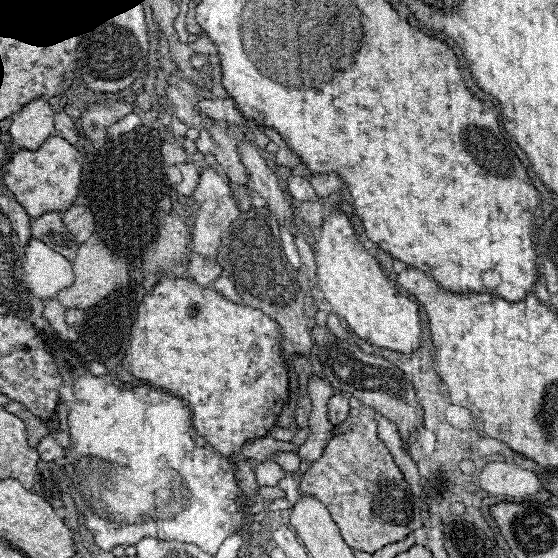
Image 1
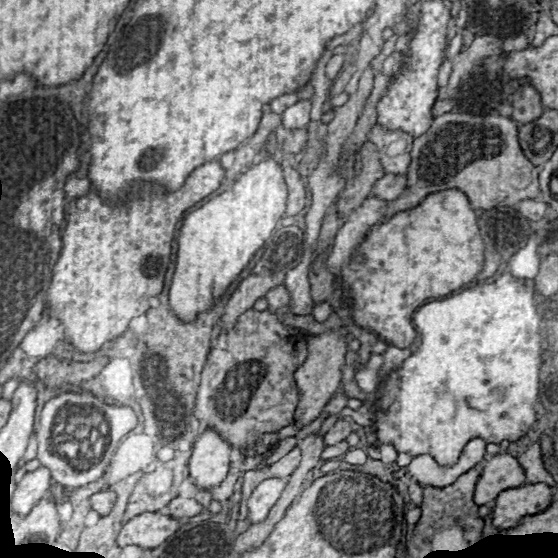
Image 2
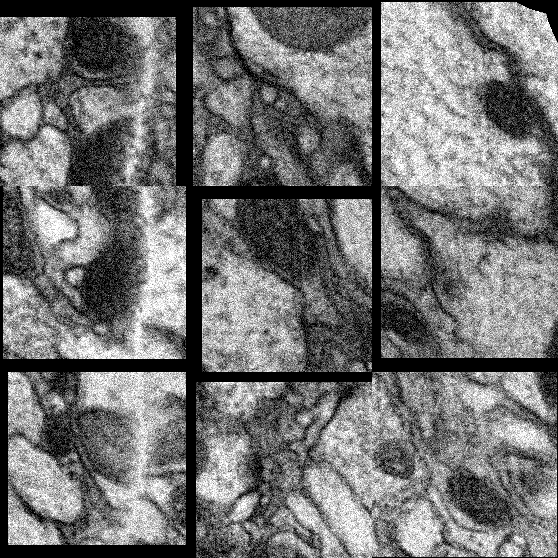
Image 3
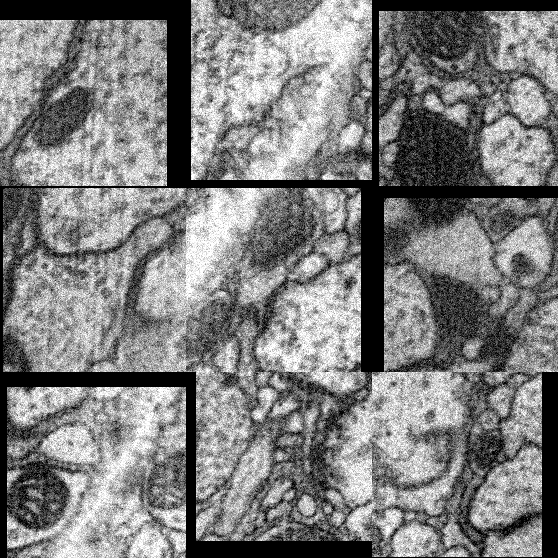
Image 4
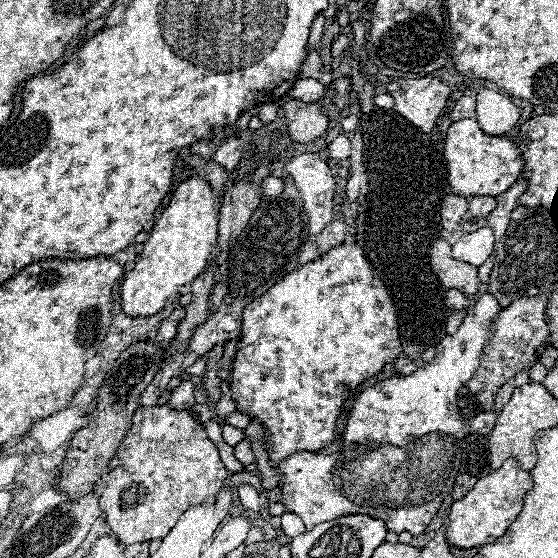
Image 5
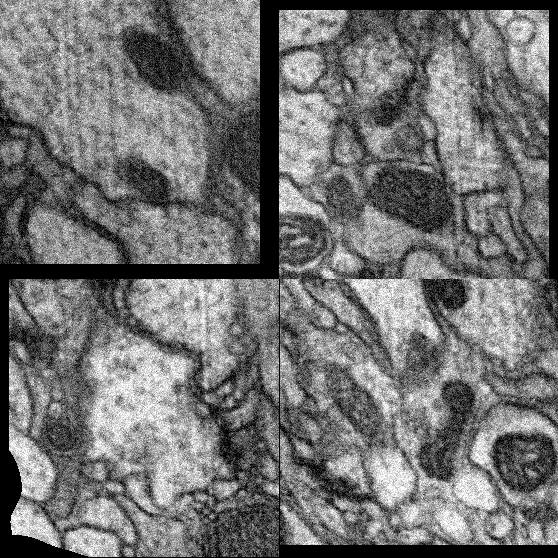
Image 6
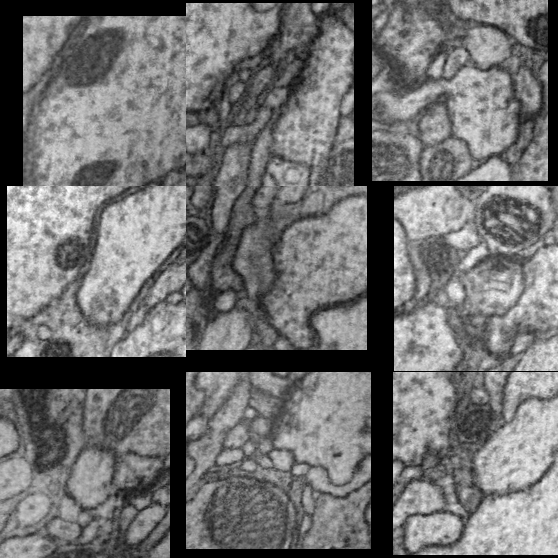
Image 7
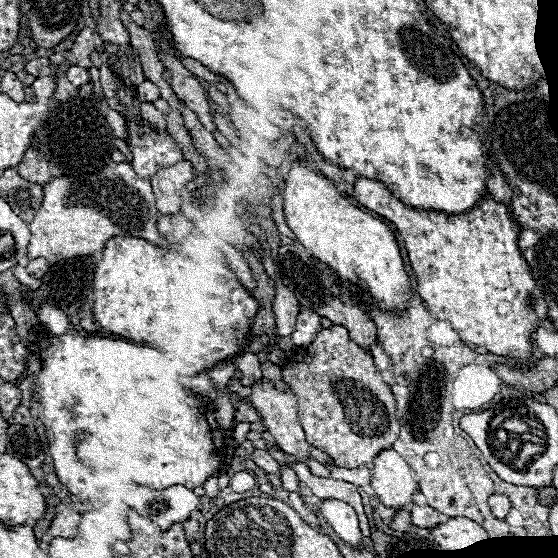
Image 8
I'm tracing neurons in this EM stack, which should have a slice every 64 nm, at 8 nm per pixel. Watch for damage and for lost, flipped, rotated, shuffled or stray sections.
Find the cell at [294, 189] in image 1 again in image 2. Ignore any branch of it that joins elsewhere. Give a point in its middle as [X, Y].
[296, 117]

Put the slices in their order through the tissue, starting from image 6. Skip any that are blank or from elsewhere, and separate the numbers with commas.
6, 7, 2, 8, 4, 1, 3, 5

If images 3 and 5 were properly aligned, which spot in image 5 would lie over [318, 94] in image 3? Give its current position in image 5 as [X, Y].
[218, 116]

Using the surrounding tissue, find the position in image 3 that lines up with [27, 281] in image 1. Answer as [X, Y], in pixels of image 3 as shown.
[28, 238]

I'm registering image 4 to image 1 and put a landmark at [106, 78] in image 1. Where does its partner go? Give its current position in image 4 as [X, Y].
[453, 58]

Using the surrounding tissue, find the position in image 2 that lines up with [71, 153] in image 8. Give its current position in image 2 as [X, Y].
[487, 100]

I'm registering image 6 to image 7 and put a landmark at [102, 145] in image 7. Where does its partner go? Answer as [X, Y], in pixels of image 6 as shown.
[145, 152]

